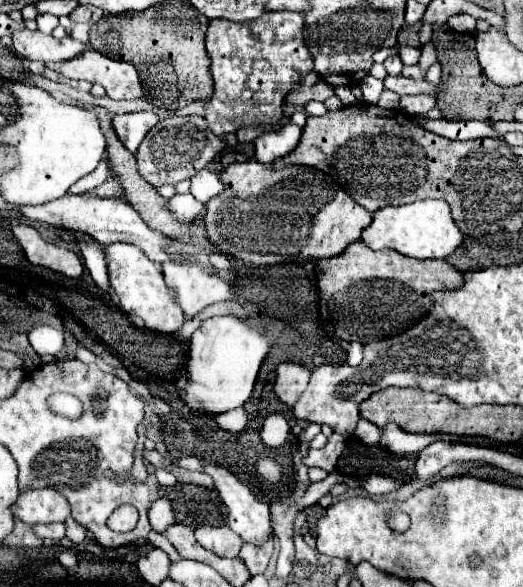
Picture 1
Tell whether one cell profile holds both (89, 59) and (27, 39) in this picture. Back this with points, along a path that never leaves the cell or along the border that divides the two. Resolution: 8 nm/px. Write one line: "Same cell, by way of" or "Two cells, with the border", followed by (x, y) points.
Two cells, with the border (46, 65), (48, 62), (65, 62), (67, 59), (76, 58), (76, 56), (78, 54), (81, 54), (87, 47)

